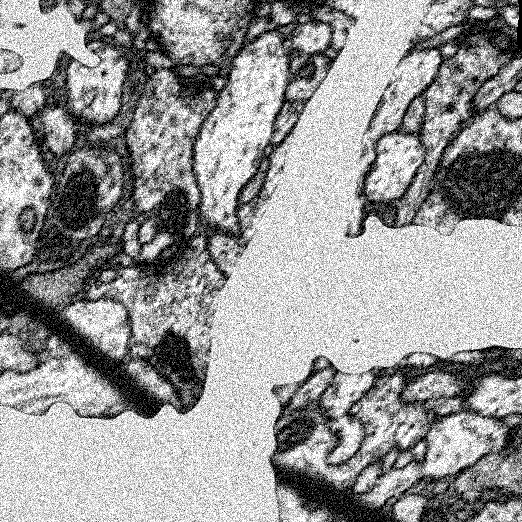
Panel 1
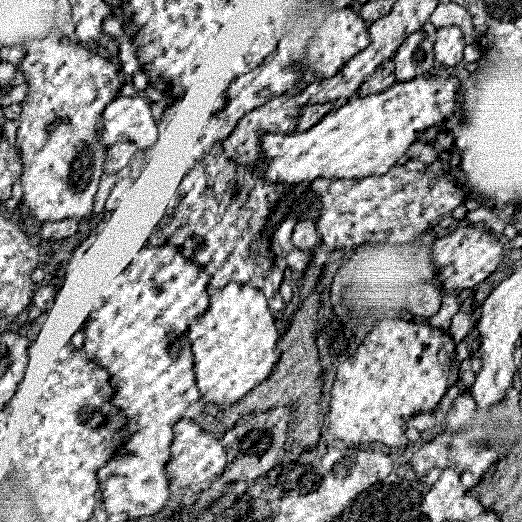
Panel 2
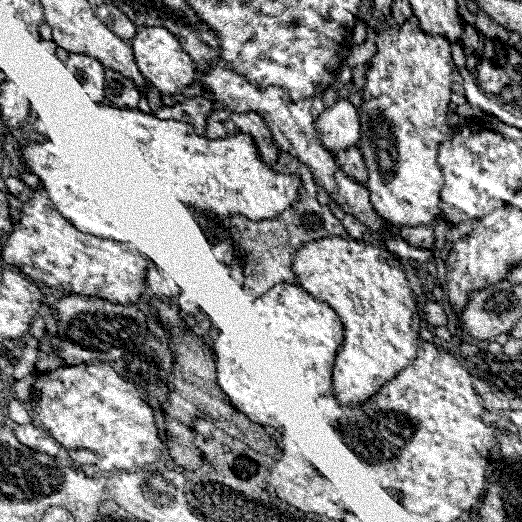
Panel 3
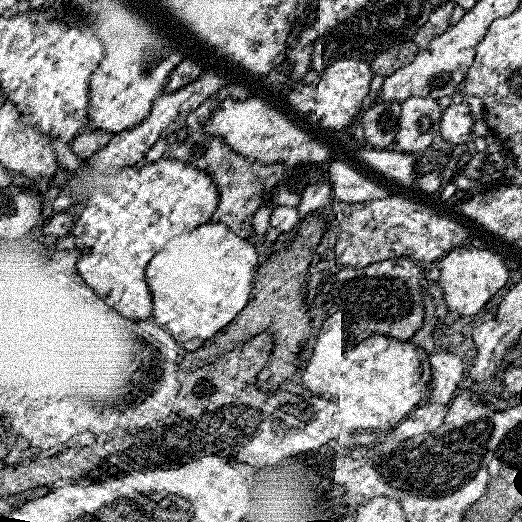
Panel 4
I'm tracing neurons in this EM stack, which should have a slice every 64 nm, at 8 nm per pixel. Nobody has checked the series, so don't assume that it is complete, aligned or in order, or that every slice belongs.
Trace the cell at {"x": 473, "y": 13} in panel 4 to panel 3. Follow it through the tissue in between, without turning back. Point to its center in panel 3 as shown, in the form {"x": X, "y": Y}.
{"x": 76, "y": 28}

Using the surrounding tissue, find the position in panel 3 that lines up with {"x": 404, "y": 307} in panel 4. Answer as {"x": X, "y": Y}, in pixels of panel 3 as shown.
{"x": 67, "y": 337}

